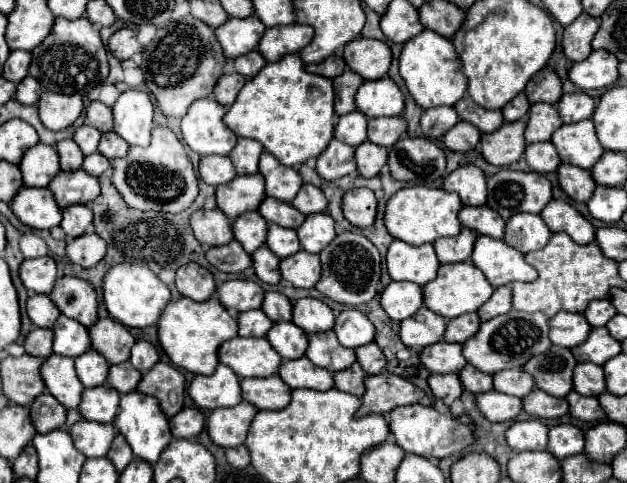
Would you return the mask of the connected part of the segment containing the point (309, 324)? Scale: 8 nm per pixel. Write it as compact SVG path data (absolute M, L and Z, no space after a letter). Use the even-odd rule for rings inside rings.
M302 298L292 306L292 322L306 334L334 328L334 312L316 298Z

